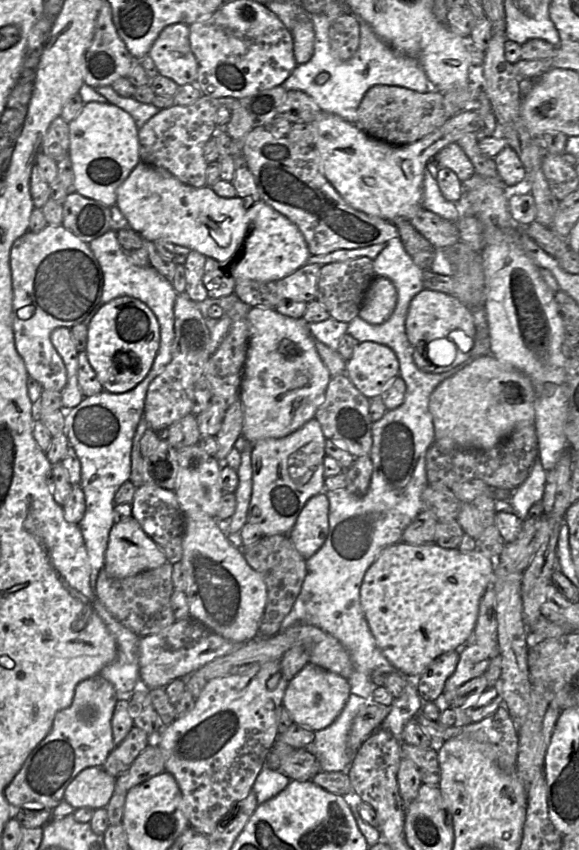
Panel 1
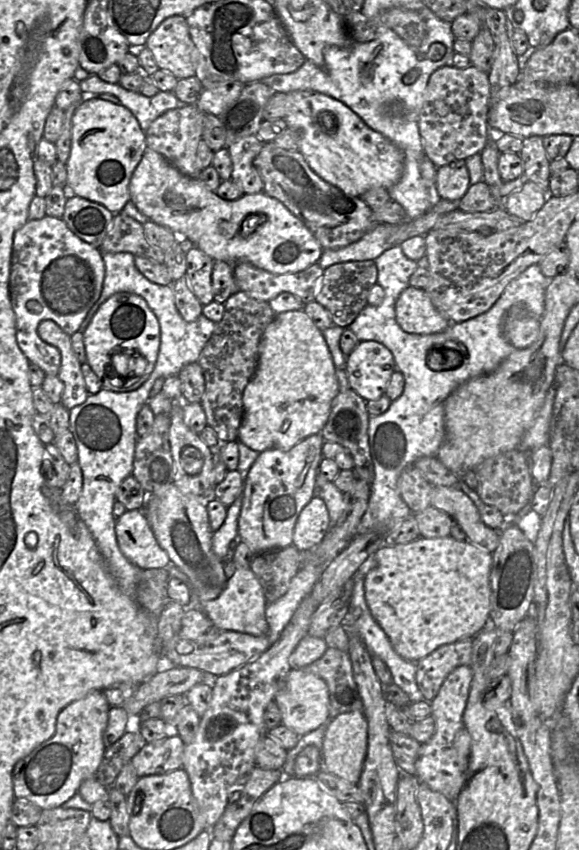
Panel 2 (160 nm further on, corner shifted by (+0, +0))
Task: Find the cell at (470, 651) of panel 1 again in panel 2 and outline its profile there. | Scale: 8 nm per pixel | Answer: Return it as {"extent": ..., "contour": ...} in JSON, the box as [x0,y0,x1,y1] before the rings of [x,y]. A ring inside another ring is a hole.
{"extent":[415,665,473,800],"contour":[[[470,665],[455,668],[445,678],[438,694],[431,701],[430,716],[435,721],[435,733],[428,742],[421,744],[415,763],[417,779],[448,800],[454,800],[459,794],[469,765],[471,735],[463,722],[463,714],[467,706],[472,678],[473,671]]]}

